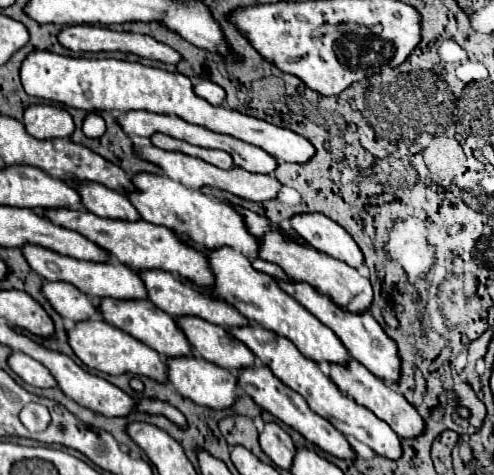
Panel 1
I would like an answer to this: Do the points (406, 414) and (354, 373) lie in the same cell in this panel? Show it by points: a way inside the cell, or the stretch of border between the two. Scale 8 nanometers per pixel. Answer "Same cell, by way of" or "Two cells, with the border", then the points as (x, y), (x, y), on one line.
Same cell, by way of (385, 393)

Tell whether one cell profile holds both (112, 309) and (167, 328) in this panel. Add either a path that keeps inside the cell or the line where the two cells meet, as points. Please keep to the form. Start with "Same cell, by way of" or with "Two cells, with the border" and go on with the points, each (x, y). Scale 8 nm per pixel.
Same cell, by way of (146, 314)

